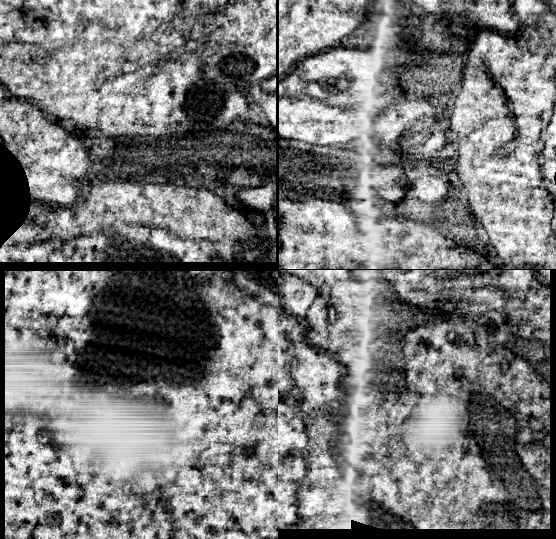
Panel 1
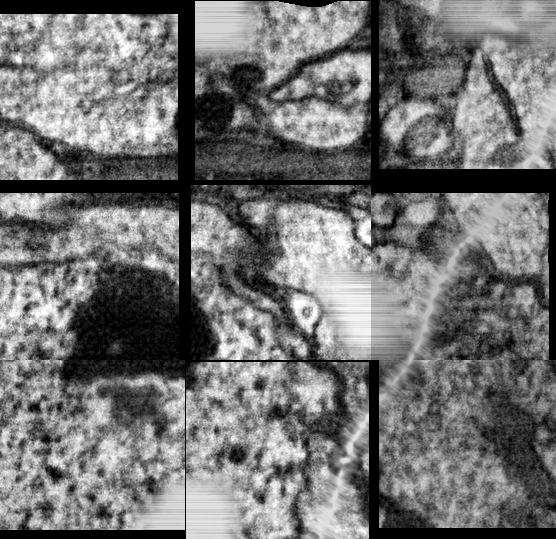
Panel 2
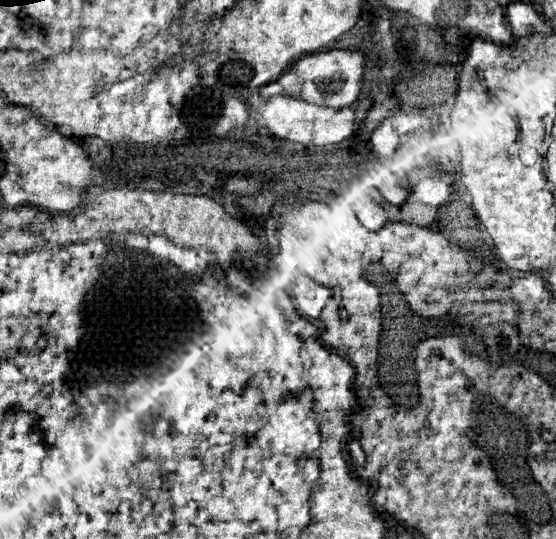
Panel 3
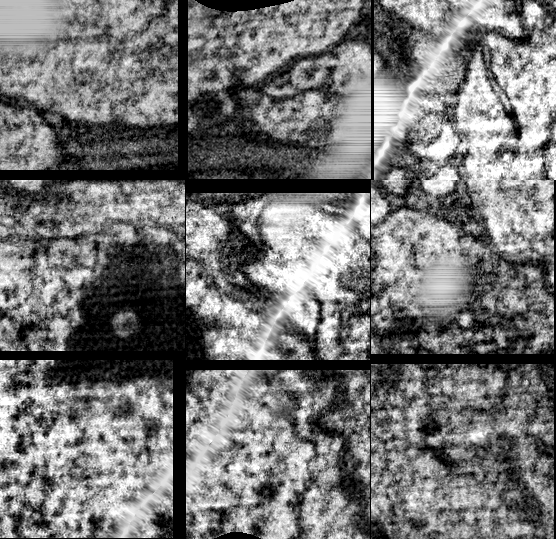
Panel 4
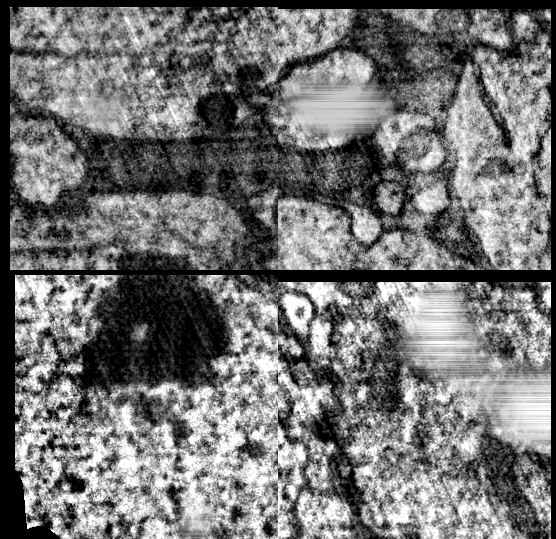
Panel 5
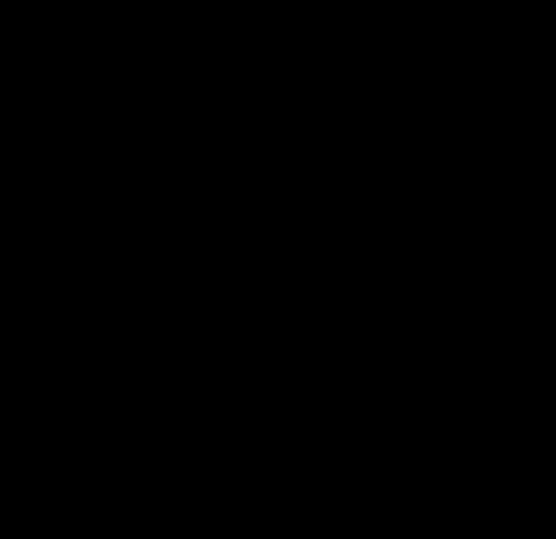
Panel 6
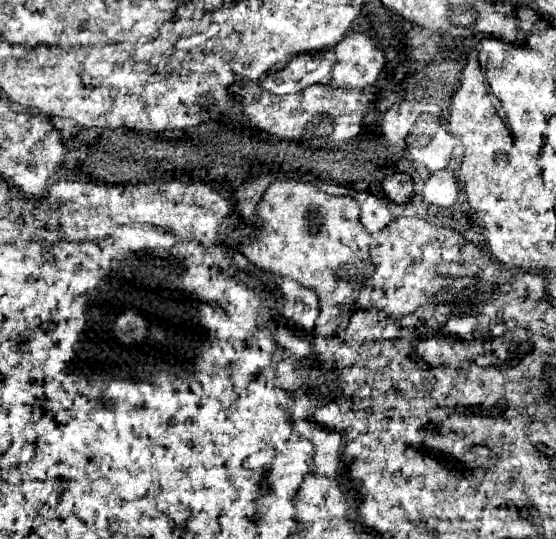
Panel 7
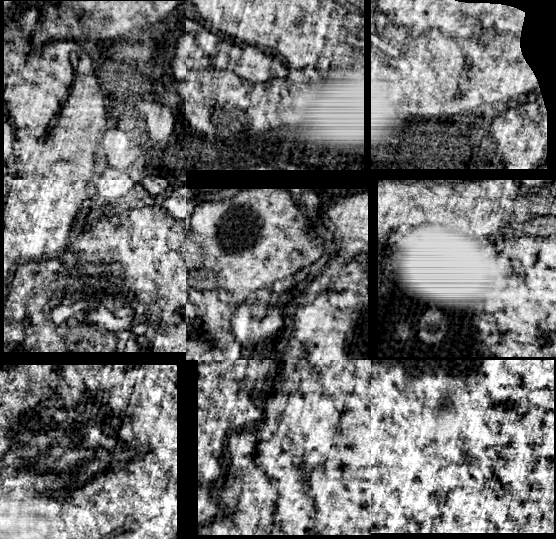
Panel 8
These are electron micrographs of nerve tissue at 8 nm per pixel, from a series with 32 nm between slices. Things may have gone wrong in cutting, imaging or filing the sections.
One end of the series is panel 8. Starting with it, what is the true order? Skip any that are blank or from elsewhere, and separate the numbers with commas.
8, 7, 4, 5, 2, 1, 3

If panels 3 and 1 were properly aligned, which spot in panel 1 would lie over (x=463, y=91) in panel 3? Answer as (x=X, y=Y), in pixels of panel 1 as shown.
(x=469, y=80)

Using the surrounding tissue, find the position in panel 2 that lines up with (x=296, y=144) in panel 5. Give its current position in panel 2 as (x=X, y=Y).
(x=306, y=142)

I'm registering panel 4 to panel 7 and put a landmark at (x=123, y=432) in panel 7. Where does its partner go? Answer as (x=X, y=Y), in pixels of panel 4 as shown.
(x=107, y=435)

